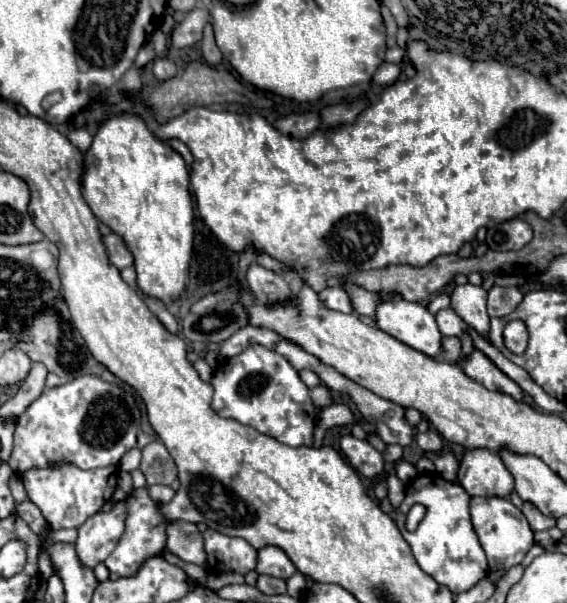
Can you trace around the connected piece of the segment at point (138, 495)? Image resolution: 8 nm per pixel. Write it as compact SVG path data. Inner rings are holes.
M135 488L129 492L127 496L127 516L125 516L125 532L117 544L117 548L111 552L111 556L105 560L105 566L109 568L111 574L119 574L119 576L133 576L139 566L151 558L157 556L165 550L165 542L167 542L167 524L169 520L163 516L163 512L159 512L159 504L151 500L149 496L149 488Z

